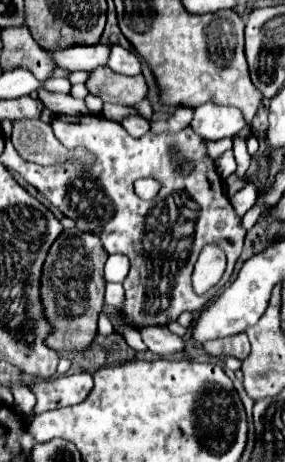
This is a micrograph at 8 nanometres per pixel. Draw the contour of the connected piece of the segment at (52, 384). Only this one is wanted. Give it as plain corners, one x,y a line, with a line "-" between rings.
78,372
78,374
70,374
70,376
44,380
30,388
38,400
34,406
34,412
40,414
44,410
66,408
66,406
84,402
88,392
92,390
92,376
88,372

